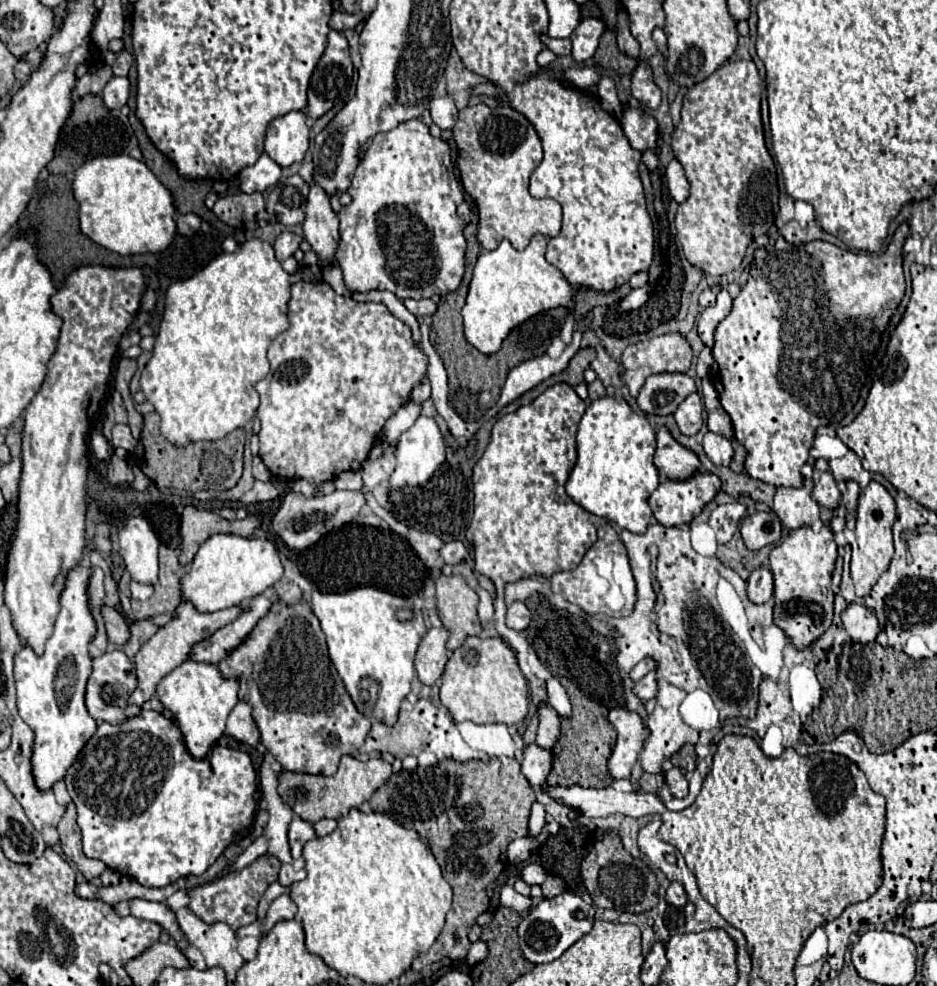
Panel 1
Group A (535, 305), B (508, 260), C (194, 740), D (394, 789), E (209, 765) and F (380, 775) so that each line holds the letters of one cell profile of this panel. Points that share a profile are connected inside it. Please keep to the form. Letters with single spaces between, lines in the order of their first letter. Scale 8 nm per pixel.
A B
C
D
E
F

